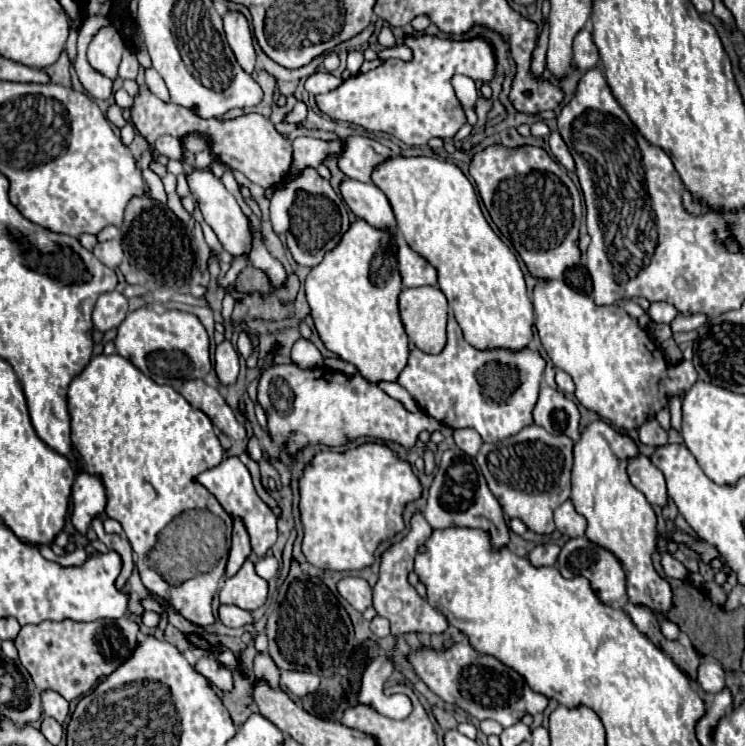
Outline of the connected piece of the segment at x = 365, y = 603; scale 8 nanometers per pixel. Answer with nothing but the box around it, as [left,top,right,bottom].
[337,577,371,611]

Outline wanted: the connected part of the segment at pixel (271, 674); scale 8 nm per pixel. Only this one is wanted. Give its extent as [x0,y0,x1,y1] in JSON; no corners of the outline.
[253,653,281,687]

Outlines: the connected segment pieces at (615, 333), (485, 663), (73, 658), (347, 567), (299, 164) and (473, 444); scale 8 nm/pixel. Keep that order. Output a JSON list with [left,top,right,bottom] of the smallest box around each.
[[533,281,697,429],[409,643,549,727],[15,617,139,701],[299,445,421,571],[283,137,343,182],[453,429,483,457]]

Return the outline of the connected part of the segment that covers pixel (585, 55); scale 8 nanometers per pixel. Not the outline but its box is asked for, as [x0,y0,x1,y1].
[573,29,599,71]

